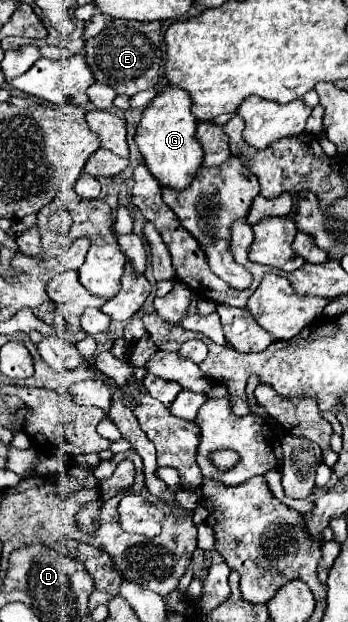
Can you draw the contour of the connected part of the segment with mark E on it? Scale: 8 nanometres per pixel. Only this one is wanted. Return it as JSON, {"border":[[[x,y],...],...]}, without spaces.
{"border":[[[111,21],[97,37],[85,41],[85,59],[99,83],[113,87],[117,93],[127,97],[153,89],[159,81],[163,51],[161,51],[161,23],[141,21]]]}

